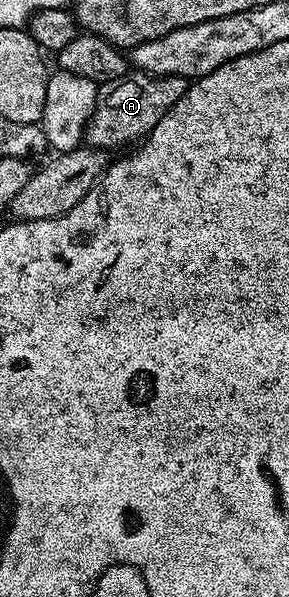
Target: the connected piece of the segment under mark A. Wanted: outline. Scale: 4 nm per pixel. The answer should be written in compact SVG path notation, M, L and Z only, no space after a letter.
M136 70L108 80L98 87L97 105L86 127L85 140L102 150L110 150L109 148L115 148L119 144L132 145L140 141L161 121L165 111L175 106L179 98L183 98L189 86L190 81L183 76L156 77Z

